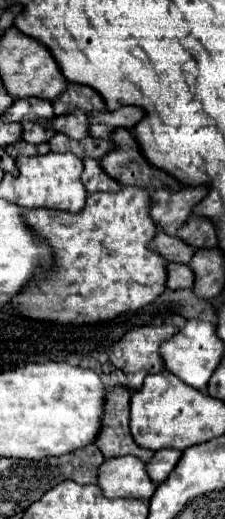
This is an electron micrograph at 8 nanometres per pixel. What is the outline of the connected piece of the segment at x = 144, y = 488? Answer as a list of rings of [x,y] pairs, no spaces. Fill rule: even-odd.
[[[121,456],[121,458],[109,458],[99,468],[99,486],[107,498],[141,498],[149,502],[153,492],[157,490],[157,484],[149,478],[147,468],[137,456]]]

